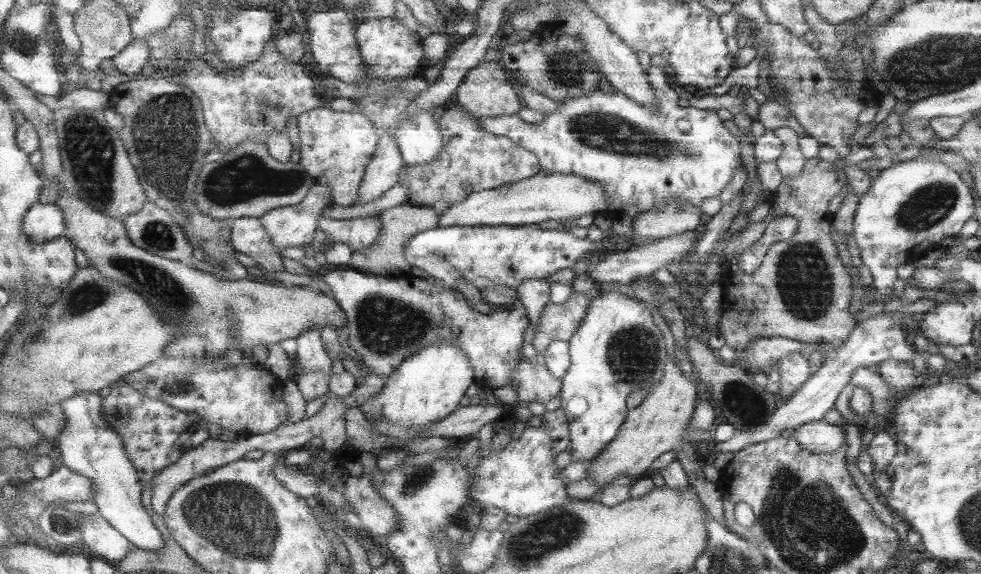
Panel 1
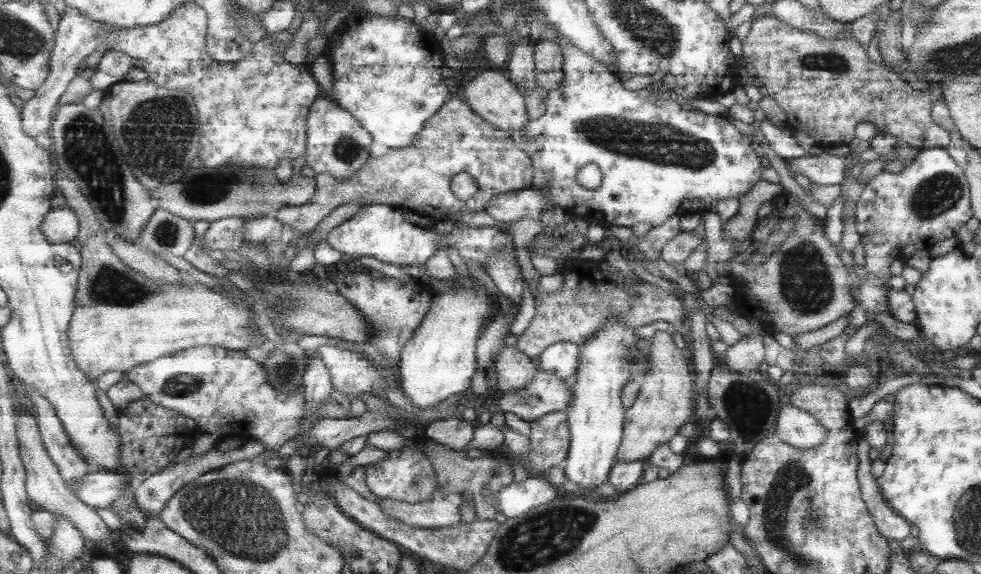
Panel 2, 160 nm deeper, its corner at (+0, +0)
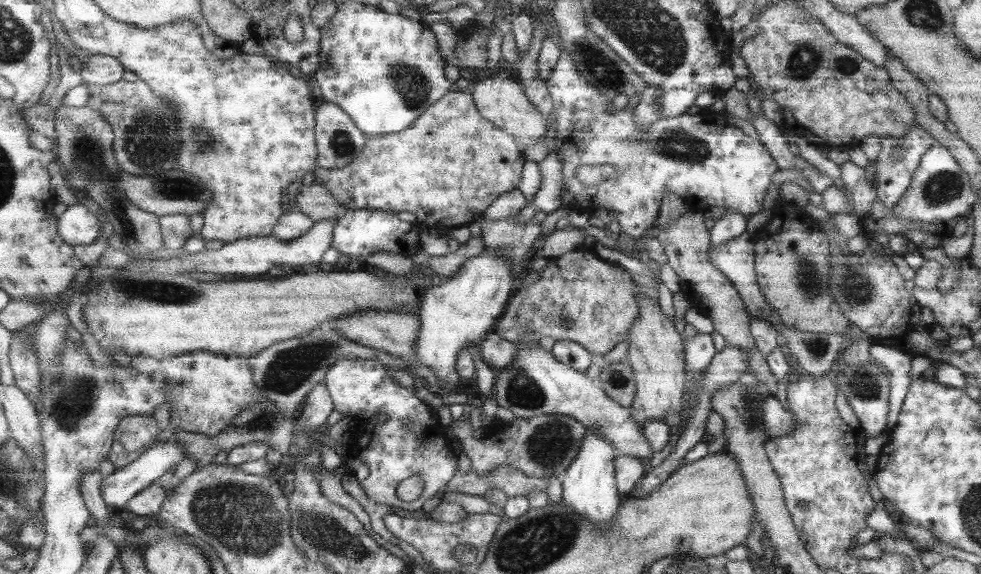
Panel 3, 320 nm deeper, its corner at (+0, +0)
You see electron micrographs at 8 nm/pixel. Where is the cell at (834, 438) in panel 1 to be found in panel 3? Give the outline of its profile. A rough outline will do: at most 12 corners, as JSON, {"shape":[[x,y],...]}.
{"shape":[[775,397],[761,402],[770,440],[791,434],[795,419]]}

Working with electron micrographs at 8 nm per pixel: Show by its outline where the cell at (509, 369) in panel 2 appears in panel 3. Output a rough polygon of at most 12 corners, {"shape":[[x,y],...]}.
{"shape":[[495,331],[479,344],[483,361],[501,372],[518,345]]}

